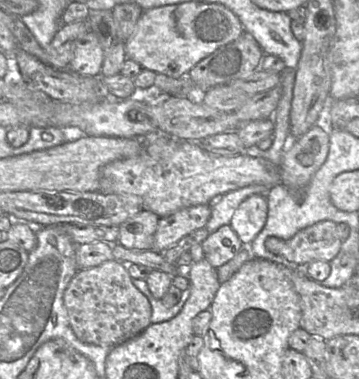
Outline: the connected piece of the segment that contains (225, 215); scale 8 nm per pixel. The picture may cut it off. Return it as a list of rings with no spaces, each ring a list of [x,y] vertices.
[[[253,184],[229,191],[211,203],[211,215],[205,226],[209,233],[213,233],[223,225],[229,225],[238,206],[253,194],[266,195],[271,186]]]

